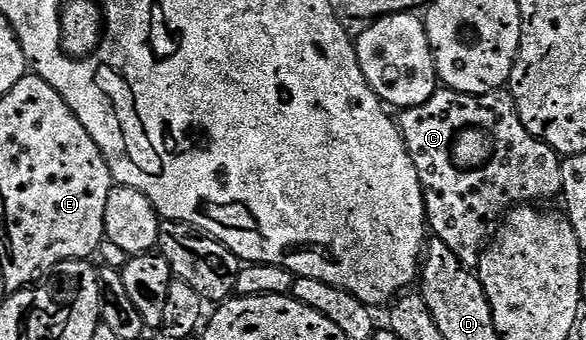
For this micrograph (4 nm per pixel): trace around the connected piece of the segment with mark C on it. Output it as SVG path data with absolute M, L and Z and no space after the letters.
M439 89L424 105L405 108L396 122L422 182L429 230L433 238L444 241L456 253L465 267L477 268L478 258L507 213L523 205L541 204L541 199L557 200L561 196L562 159L543 139L532 137L524 129L509 90L469 95Z

